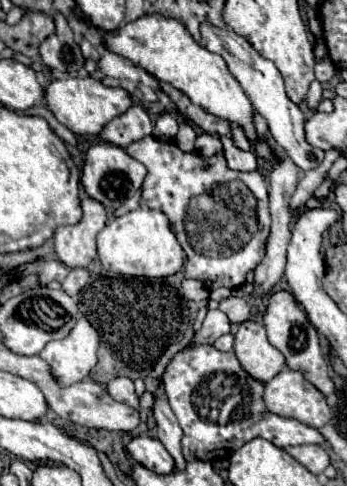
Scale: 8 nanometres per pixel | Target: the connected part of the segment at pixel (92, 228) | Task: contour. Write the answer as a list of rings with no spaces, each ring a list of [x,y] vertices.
[[[81,201],[83,219],[77,225],[59,227],[53,235],[55,253],[67,267],[89,267],[97,259],[95,237],[107,225],[107,211],[99,201]]]

